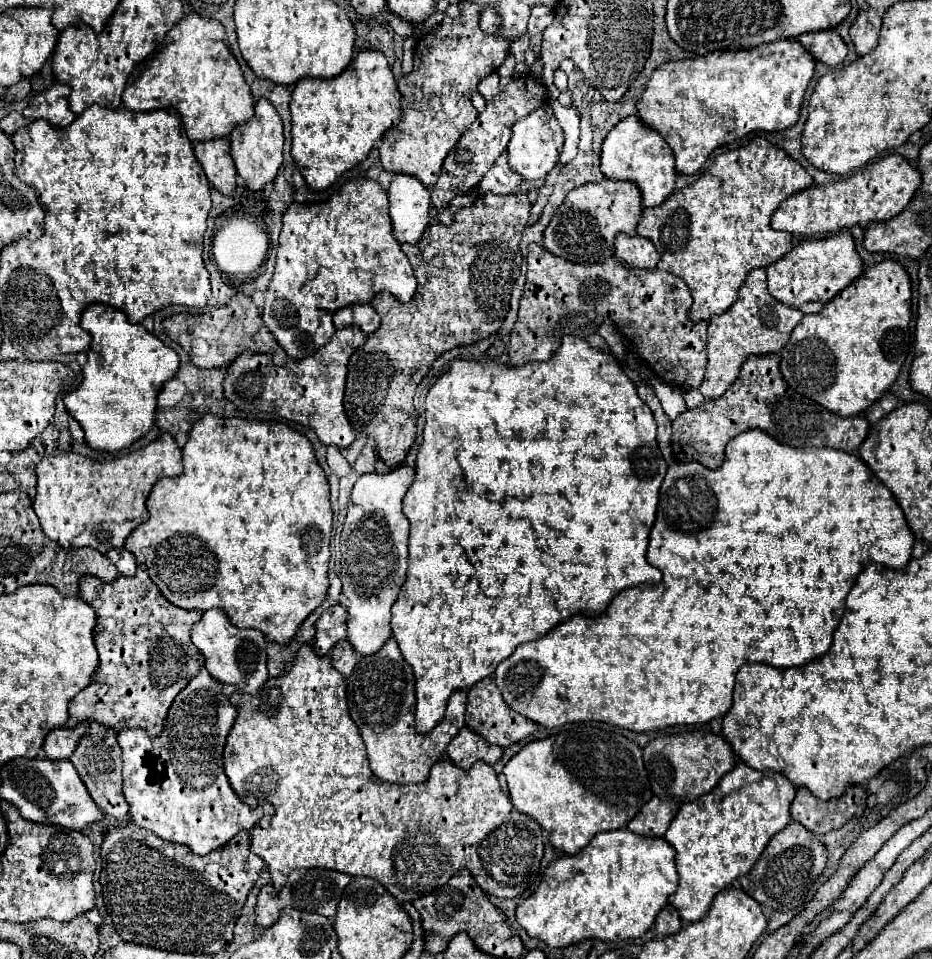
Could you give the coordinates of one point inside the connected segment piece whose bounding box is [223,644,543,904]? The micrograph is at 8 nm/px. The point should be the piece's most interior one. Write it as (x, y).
(330, 811)

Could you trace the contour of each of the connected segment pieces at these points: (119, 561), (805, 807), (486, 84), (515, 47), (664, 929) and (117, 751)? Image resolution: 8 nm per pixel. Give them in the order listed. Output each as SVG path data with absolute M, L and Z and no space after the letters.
M113 548L109 552L109 560L113 560L113 564L117 566L119 574L123 574L123 576L133 576L135 570L137 570L137 564L135 564L133 554L127 552L125 548Z
M853 786L847 790L847 794L847 802L845 794L835 800L821 802L811 792L807 792L807 788L799 788L791 804L791 818L809 828L813 834L823 836L835 828L841 828L849 820L861 818L861 814L865 812L865 790L861 786Z
M495 72L487 74L487 76L485 76L485 78L479 82L477 90L479 90L479 94L481 94L485 100L493 98L493 96L497 94L497 90L499 90L499 76L497 76Z
M519 34L509 44L509 52L513 52L513 56L515 56L517 62L523 62L527 48L529 48L529 34Z
M665 906L657 918L655 918L655 930L659 936L671 936L679 932L681 928L681 918L677 916L677 910L673 906Z
M91 724L89 732L77 746L77 752L73 752L71 762L101 812L113 816L119 822L129 822L129 806L125 804L125 796L121 792L121 748L117 744L117 734L107 732L105 728L101 728L101 724Z

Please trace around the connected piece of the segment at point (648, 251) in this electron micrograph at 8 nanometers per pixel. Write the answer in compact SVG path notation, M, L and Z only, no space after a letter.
M617 234L615 256L625 260L625 264L641 270L653 270L659 262L659 254L653 248L653 244L649 244L649 240L627 234Z

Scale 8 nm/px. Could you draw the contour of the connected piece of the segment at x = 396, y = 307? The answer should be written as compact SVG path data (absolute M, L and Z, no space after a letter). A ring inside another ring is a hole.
M525 194L479 196L473 206L459 208L449 226L429 226L423 234L421 244L403 244L403 252L407 254L417 278L417 292L409 304L400 303L388 292L381 292L371 300L371 306L381 316L381 326L377 328L377 332L373 332L373 336L367 336L361 352L357 350L357 354L353 354L353 358L349 360L343 404L353 430L359 434L367 434L375 440L377 458L383 460L389 468L403 464L411 444L415 442L417 416L413 408L413 392L423 376L431 370L431 364L441 354L457 346L475 344L501 330L503 320L509 312L511 290L523 262L519 252L519 240L529 220L529 208L531 206ZM359 356L381 356L387 360L363 360Z

